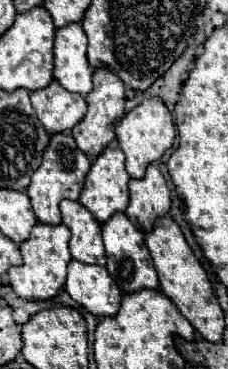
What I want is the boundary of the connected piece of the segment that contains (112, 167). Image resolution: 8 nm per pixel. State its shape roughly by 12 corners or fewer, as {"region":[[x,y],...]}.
{"region":[[112,145],[92,161],[78,201],[98,223],[128,207],[130,175]]}

